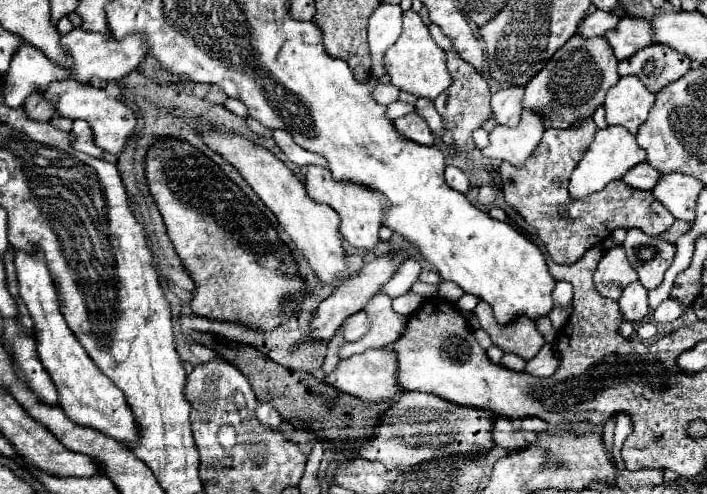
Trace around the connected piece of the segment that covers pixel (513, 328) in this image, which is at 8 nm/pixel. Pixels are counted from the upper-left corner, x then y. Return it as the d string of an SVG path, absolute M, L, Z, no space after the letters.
M485 301L477 303L475 315L481 321L481 327L491 335L495 345L499 345L503 351L517 353L517 355L525 357L527 361L533 359L545 343L543 335L535 327L535 321L527 319L525 315L515 317L509 325L501 325L493 317L493 309L489 309L489 305L485 305Z

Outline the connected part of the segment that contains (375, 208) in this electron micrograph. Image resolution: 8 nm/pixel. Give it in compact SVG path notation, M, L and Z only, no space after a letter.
M309 165L305 171L305 189L313 201L333 207L341 215L341 235L359 249L373 249L379 243L379 229L383 227L383 217L389 211L385 197L377 191L365 189L353 183L339 183L333 179L329 169Z

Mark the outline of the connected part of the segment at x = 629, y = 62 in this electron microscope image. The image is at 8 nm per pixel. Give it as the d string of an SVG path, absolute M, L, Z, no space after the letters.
M649 45L625 61L619 61L619 75L637 75L641 83L653 93L657 93L667 83L677 81L689 69L689 57L665 45Z

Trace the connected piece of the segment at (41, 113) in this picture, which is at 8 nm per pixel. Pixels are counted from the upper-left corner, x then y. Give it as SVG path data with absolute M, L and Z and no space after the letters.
M33 93L29 99L25 99L23 109L37 123L47 123L53 117L53 105L49 101L45 101L45 97L41 93Z

